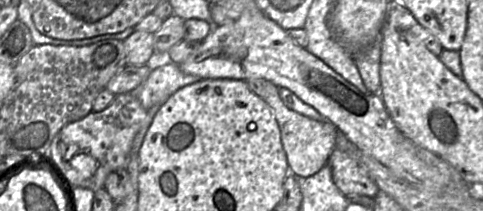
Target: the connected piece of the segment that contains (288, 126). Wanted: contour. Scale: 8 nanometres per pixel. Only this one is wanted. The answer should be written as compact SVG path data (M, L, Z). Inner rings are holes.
M269 80L266 90L260 97L275 114L290 173L309 177L319 172L327 164L331 152L336 147L336 127L329 121L316 120L288 108L280 97L280 88Z

